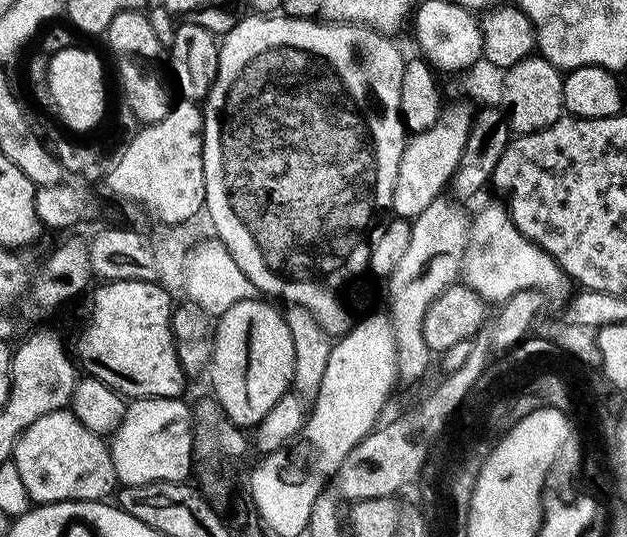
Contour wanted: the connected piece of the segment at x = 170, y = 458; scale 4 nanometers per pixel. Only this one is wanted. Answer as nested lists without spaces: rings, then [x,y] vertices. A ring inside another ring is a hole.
[[[149,396],[145,400],[132,399],[126,405],[123,420],[115,429],[109,444],[120,485],[180,483],[188,479],[187,475],[189,477],[192,475],[193,412],[185,401],[186,399],[173,396]]]

